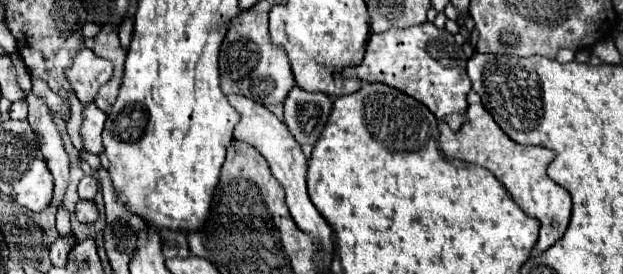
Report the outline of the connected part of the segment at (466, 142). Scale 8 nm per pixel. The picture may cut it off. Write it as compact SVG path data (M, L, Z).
M482 105L468 107L468 121L460 127L460 131L452 131L444 121L440 121L440 149L446 157L474 163L486 167L496 175L496 179L506 187L508 195L524 209L528 215L540 221L540 237L534 247L534 255L544 253L550 245L554 245L566 231L570 223L570 193L554 183L546 169L554 159L554 153L546 147L538 145L518 145L506 137L506 133L498 127L492 115Z

